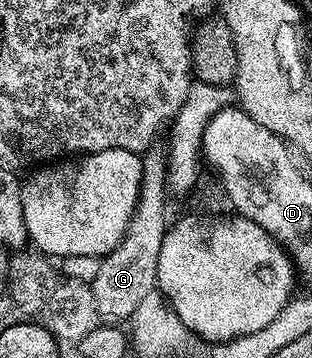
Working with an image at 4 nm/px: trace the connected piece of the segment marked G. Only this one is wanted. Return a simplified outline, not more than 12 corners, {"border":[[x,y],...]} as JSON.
{"border":[[142,158],[126,236],[92,286],[99,316],[126,321],[157,288],[168,176]]}

